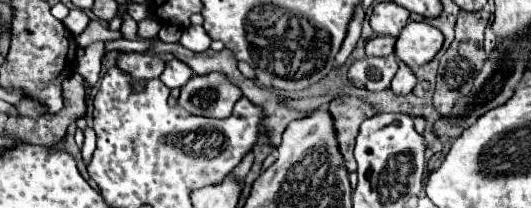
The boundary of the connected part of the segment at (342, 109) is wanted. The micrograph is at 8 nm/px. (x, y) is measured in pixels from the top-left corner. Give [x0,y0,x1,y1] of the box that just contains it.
[327,97,377,173]

